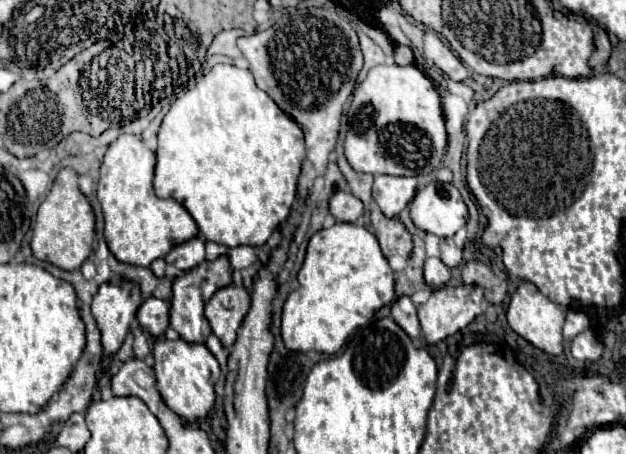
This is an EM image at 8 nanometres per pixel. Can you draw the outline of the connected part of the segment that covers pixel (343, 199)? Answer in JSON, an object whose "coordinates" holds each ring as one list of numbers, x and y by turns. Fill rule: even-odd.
{"coordinates":[[337,191,329,201,329,211,335,219,353,223,363,215,363,201,349,191]]}

